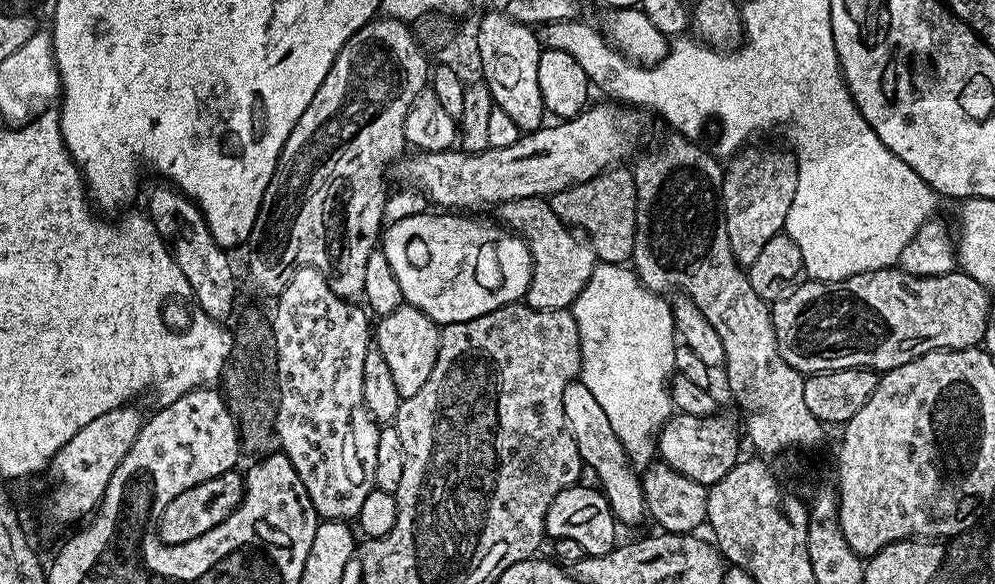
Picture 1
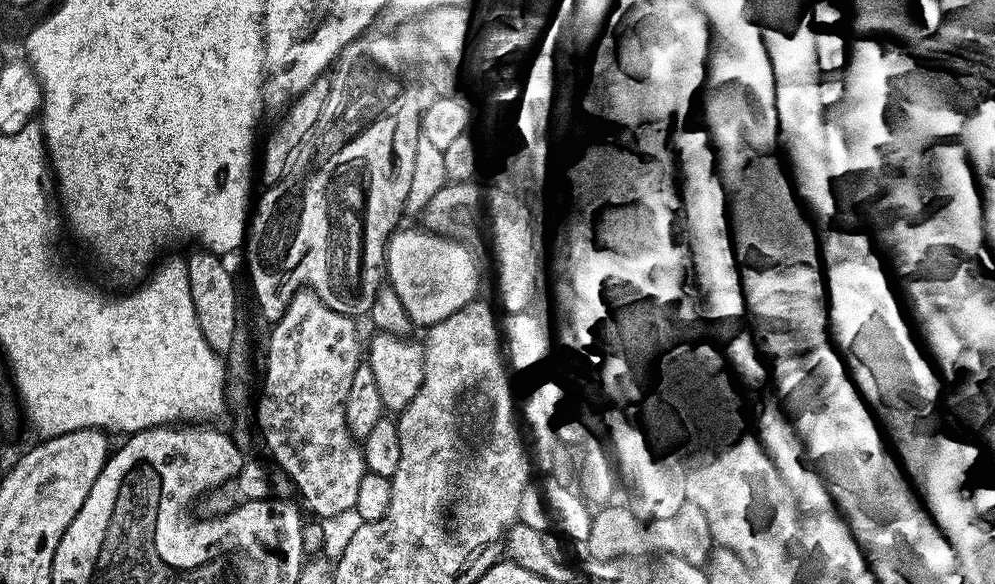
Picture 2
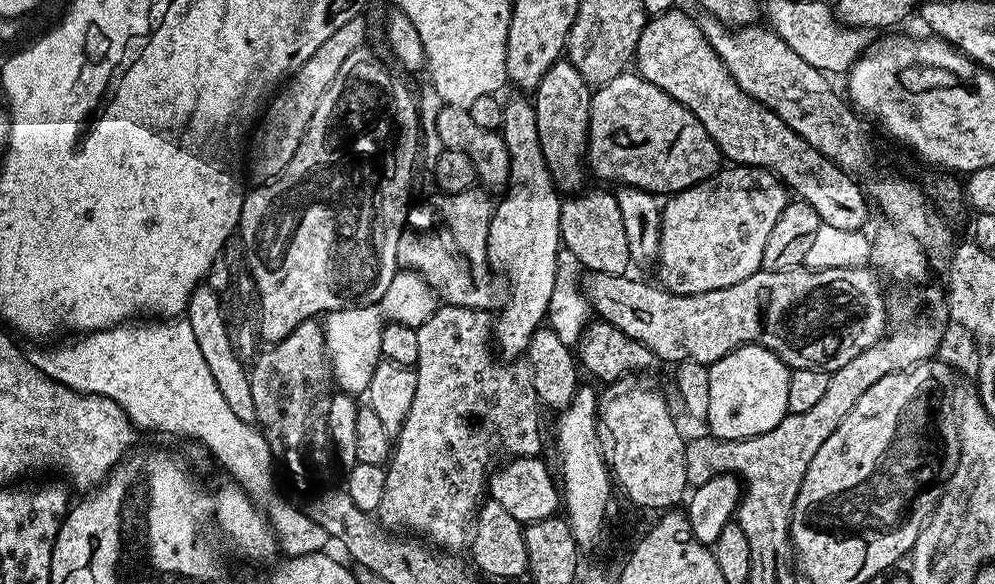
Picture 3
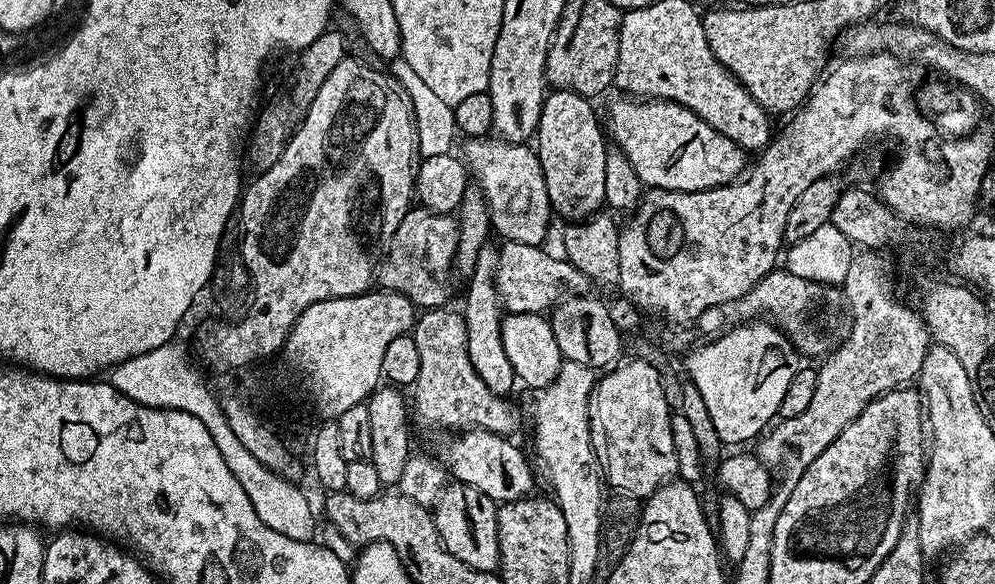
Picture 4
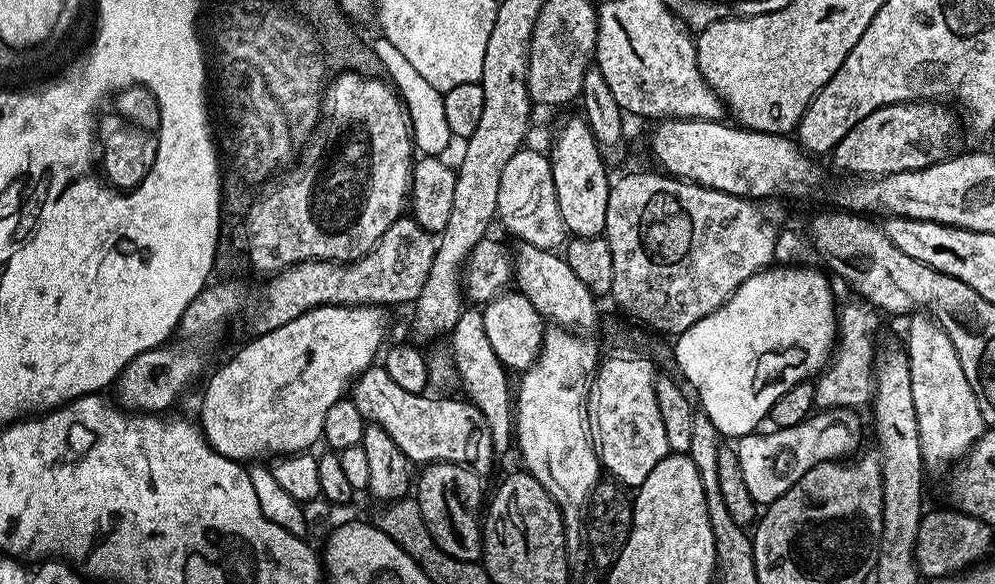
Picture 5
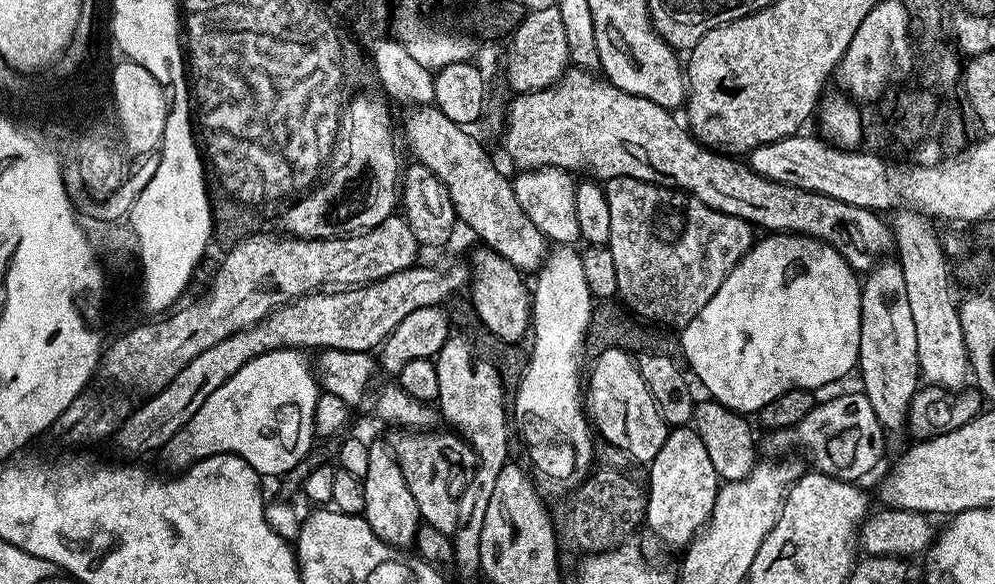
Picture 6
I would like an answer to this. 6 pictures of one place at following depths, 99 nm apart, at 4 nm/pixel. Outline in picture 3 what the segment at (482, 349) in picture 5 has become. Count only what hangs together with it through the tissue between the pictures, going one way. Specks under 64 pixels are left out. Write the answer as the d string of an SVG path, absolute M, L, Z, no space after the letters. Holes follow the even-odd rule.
M512 100L510 102L507 101L507 103L504 104L504 127L502 129L502 135L504 137L504 145L508 151L508 157L510 158L510 170L508 171L510 187L503 193L505 196L501 198L500 204L498 200L492 217L490 218L490 226L488 227L488 262L493 273L504 272L505 278L508 279L508 292L513 296L513 300L501 310L500 317L498 317L497 320L495 317L494 348L505 361L514 362L527 353L528 344L531 341L533 333L535 333L535 331L545 323L548 314L548 307L550 306L550 298L554 294L554 286L556 285L556 266L560 262L560 250L562 247L560 242L560 205L562 203L562 196L557 189L556 183L552 180L550 170L546 166L546 158L542 154L542 146L538 142L538 122L536 121L536 109L531 103L529 103L529 101L527 104L527 102L524 100Z

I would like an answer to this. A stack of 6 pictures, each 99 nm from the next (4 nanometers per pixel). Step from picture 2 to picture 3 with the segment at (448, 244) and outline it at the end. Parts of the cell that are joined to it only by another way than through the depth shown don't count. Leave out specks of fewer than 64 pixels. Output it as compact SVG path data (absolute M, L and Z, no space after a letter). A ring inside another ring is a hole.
M400 270L378 303L327 313L322 320L322 339L335 387L349 394L367 393L370 374L374 374L382 360L380 347L384 327L391 322L418 329L426 318L436 312L437 307L438 297L423 276L411 270Z

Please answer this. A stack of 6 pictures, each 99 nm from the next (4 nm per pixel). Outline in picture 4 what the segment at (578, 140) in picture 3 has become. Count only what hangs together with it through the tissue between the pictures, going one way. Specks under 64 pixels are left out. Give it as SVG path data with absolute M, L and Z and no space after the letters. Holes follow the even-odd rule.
M552 90L544 97L541 120L534 135L534 151L540 160L542 174L546 178L546 194L552 203L552 211L564 222L579 222L595 216L605 207L606 194L606 132L602 120L596 117L592 109L593 101L586 96L579 96L570 90Z

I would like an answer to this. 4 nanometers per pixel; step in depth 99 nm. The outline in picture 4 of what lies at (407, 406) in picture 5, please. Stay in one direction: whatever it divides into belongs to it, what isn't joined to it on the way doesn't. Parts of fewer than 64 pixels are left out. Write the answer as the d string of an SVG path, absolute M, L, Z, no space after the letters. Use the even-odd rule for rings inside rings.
M469 428L463 434L456 434L448 444L444 456L448 459L446 463L447 471L453 481L465 484L468 488L478 490L486 494L490 499L497 502L522 499L533 491L532 488L532 468L528 465L528 460L524 457L524 452L513 441L506 436L499 436L497 432L487 432L484 428Z

